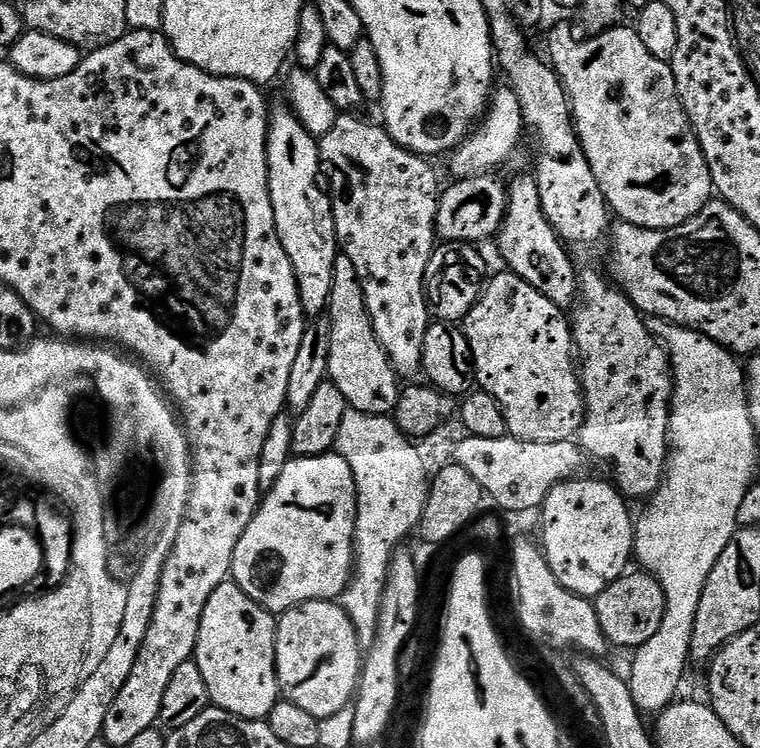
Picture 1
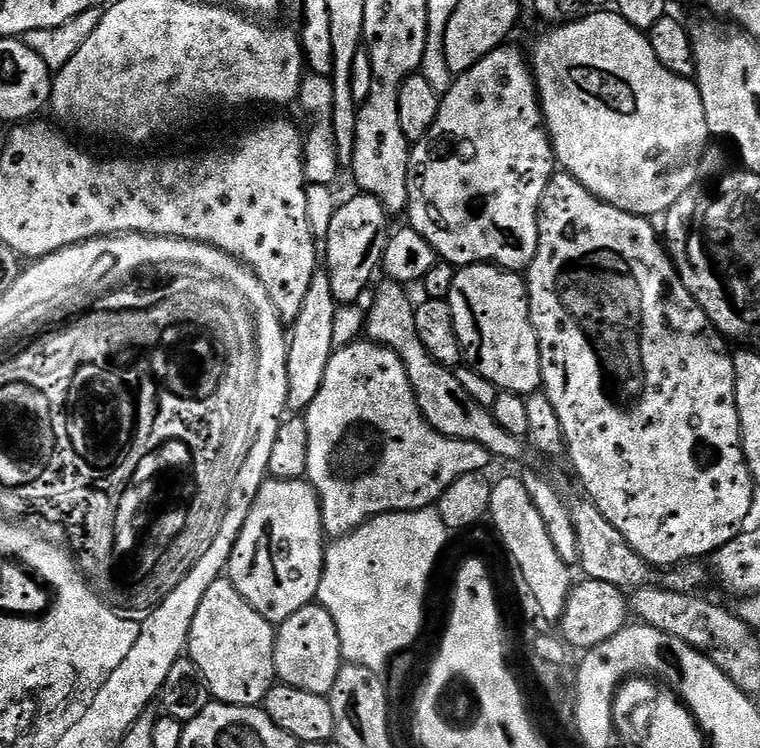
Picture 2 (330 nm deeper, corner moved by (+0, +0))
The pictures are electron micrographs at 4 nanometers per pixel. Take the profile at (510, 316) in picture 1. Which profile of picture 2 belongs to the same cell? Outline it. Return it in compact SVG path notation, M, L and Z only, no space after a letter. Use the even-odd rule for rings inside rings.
M470 264L457 271L447 301L450 314L454 314L454 330L458 334L463 359L475 372L482 374L482 378L499 391L513 392L525 398L541 387L538 338L530 318L528 286L523 275L498 268L495 264Z

